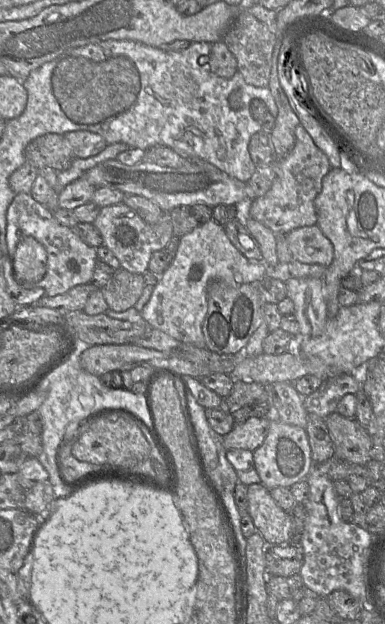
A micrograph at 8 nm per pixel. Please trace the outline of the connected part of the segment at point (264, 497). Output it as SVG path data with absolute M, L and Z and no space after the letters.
M261 483L247 487L248 512L257 531L268 546L279 545L291 538L292 520L273 499L270 491Z

